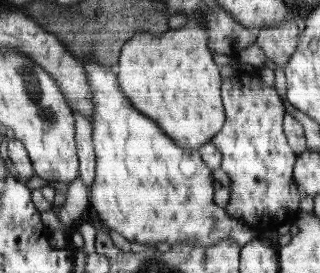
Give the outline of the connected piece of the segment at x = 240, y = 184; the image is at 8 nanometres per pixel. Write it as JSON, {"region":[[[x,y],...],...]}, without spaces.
{"region":[[[237,71],[228,80],[222,80],[221,100],[225,125],[211,142],[222,153],[220,167],[232,179],[226,212],[230,218],[240,218],[253,232],[278,231],[280,226],[293,222],[300,212],[300,193],[292,180],[297,154],[283,133],[287,115],[283,99],[259,77]]]}

